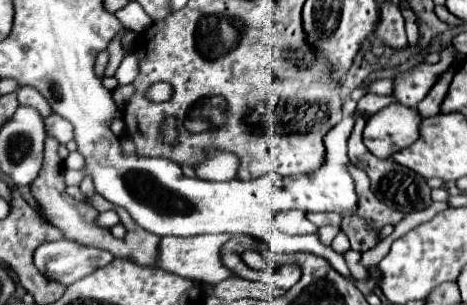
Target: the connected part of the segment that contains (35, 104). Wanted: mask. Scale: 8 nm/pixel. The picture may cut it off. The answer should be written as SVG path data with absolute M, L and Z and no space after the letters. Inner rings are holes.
M23 87L23 89L19 89L17 97L19 97L19 105L31 105L31 107L37 109L43 117L47 117L47 115L51 113L51 107L49 107L49 103L45 101L45 97L41 97L41 93L37 93L37 89L33 89L33 87Z

